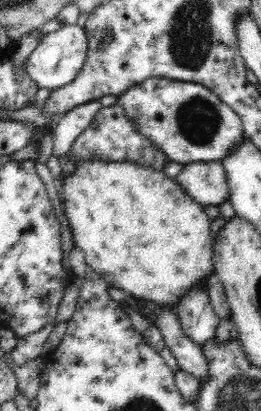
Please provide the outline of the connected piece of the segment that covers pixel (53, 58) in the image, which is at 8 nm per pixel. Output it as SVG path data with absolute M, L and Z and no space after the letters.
M77 24L65 25L56 31L45 33L25 61L24 73L36 88L56 89L68 85L82 69L87 51L85 28Z

